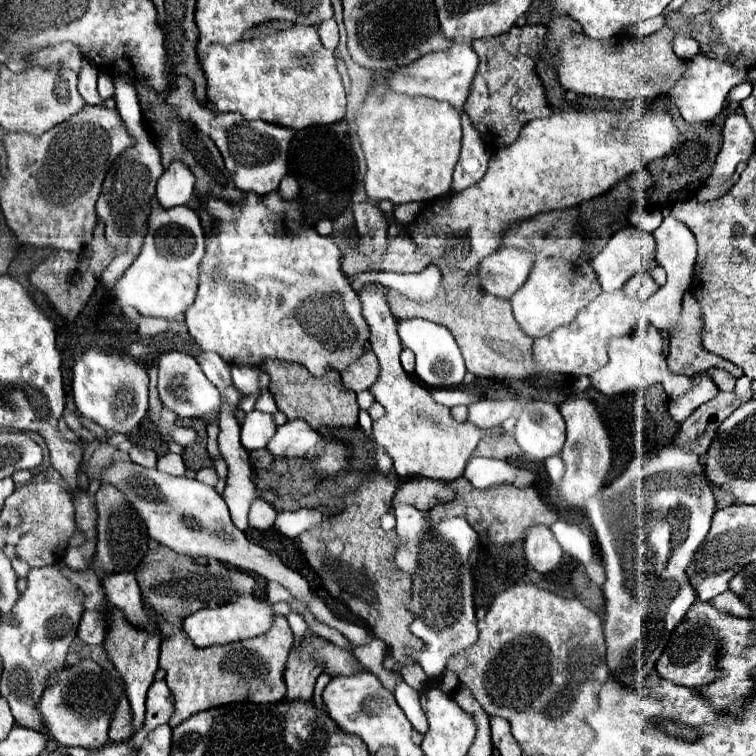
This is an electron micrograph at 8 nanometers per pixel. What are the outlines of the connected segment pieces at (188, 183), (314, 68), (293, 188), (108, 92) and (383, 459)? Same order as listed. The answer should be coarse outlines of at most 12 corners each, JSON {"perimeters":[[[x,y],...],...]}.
{"perimeters":[[[173,160],[157,182],[163,208],[191,200],[195,176]],[[293,26],[203,60],[219,112],[293,130],[345,116],[335,52]],[[291,174],[281,180],[283,198],[297,196],[297,178]],[[99,74],[99,94],[103,100],[115,94],[113,80]],[[375,444],[377,470],[389,474],[393,468],[391,456]]]}

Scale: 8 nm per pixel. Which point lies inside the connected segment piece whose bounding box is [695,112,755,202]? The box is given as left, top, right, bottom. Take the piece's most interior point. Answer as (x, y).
(738, 139)

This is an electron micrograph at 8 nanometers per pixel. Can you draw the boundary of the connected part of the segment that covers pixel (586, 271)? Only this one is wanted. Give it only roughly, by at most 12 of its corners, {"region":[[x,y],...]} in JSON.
{"region":[[578,207],[511,224],[535,256],[509,300],[531,338],[571,324],[601,292]]}

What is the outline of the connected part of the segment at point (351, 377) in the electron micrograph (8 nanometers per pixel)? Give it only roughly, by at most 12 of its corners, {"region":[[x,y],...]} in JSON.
{"region":[[367,350],[341,372],[347,390],[369,390],[379,376],[377,356]]}

